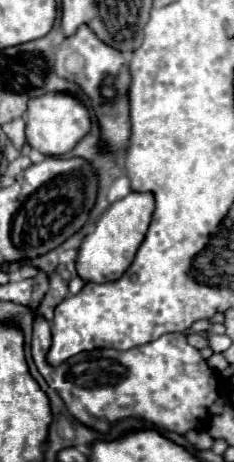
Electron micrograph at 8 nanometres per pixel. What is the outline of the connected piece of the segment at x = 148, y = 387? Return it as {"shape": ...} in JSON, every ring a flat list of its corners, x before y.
{"shape":[[33,321,31,353,39,373,45,377,49,387,53,387,63,397,67,409,75,419,93,429,99,429,101,433,107,433,113,423,127,417,145,419,149,425,157,429,187,433,189,429,197,429,203,425,205,417,209,415,207,411,209,405,213,405,217,399,217,375,209,369,201,353,187,343,183,333,167,333,151,343,133,347,129,351,95,349,91,353,79,353,61,363,57,369,45,361,47,351,49,351,49,321]]}

